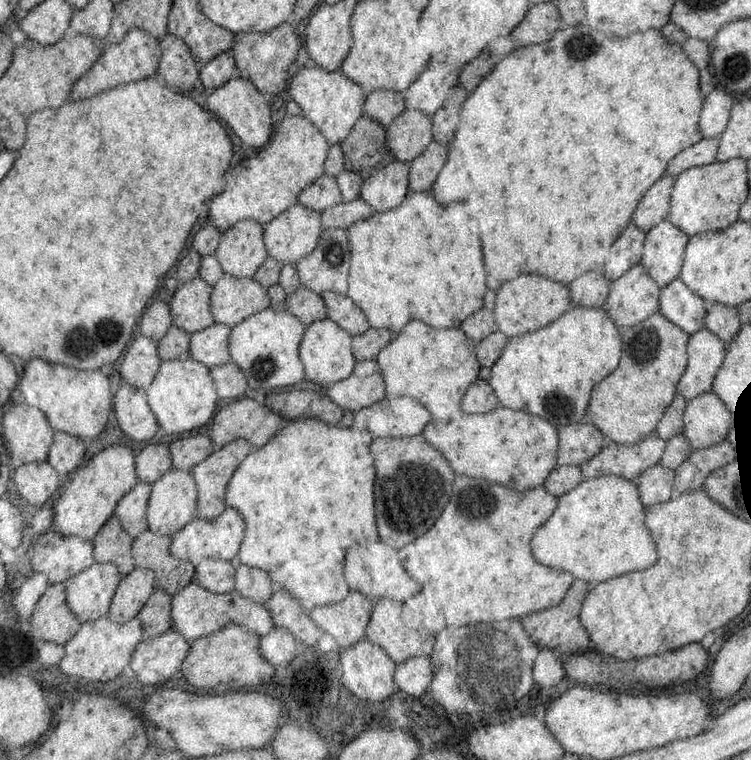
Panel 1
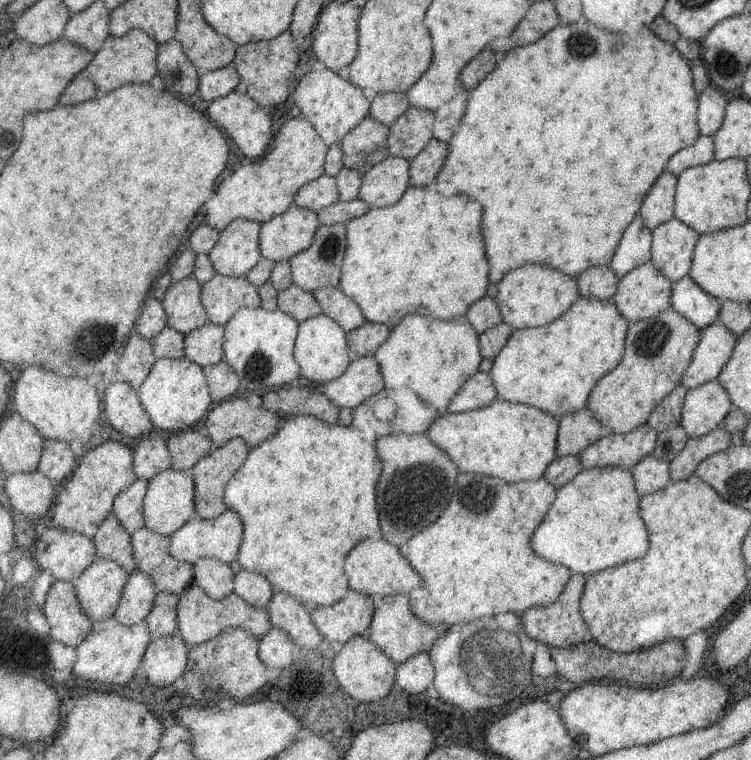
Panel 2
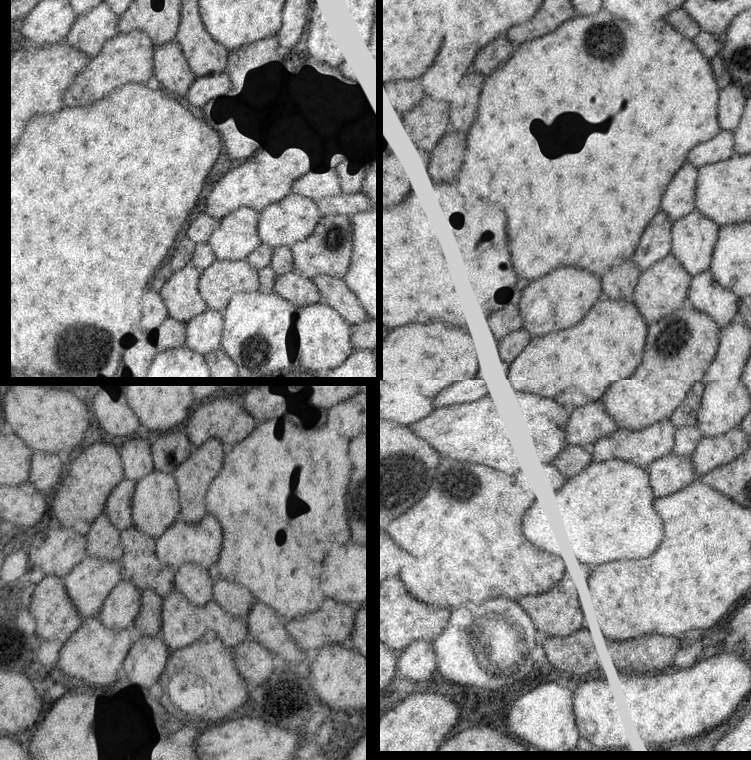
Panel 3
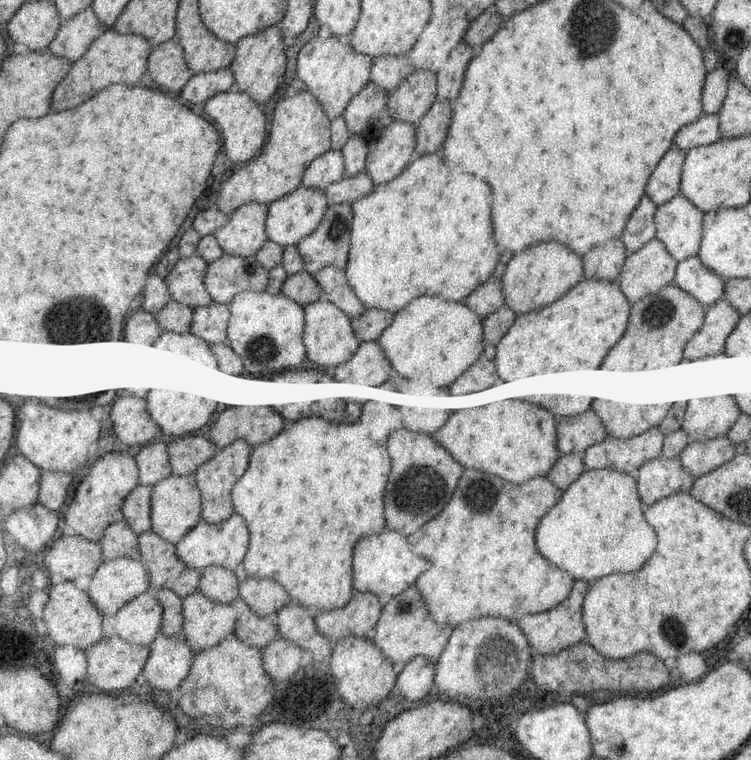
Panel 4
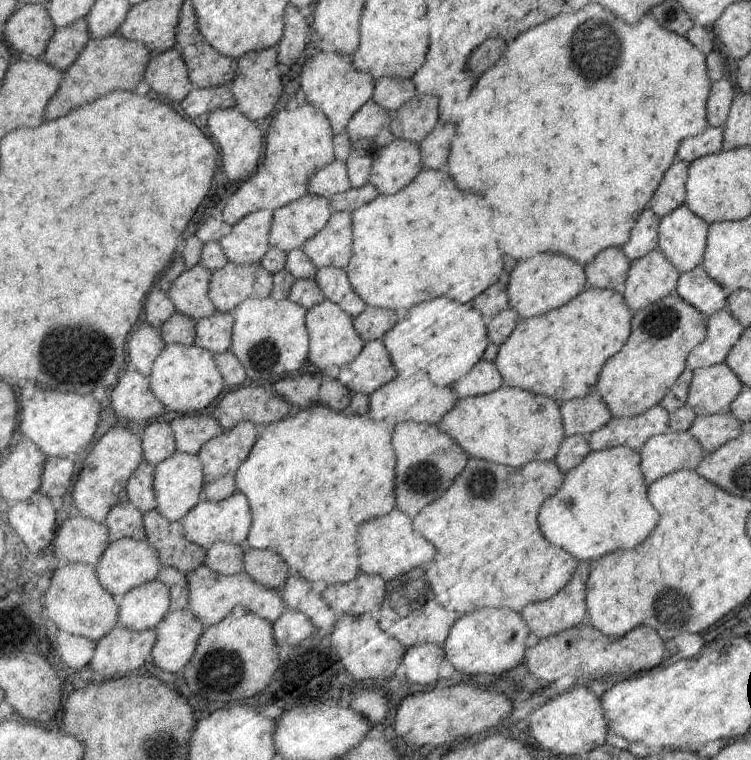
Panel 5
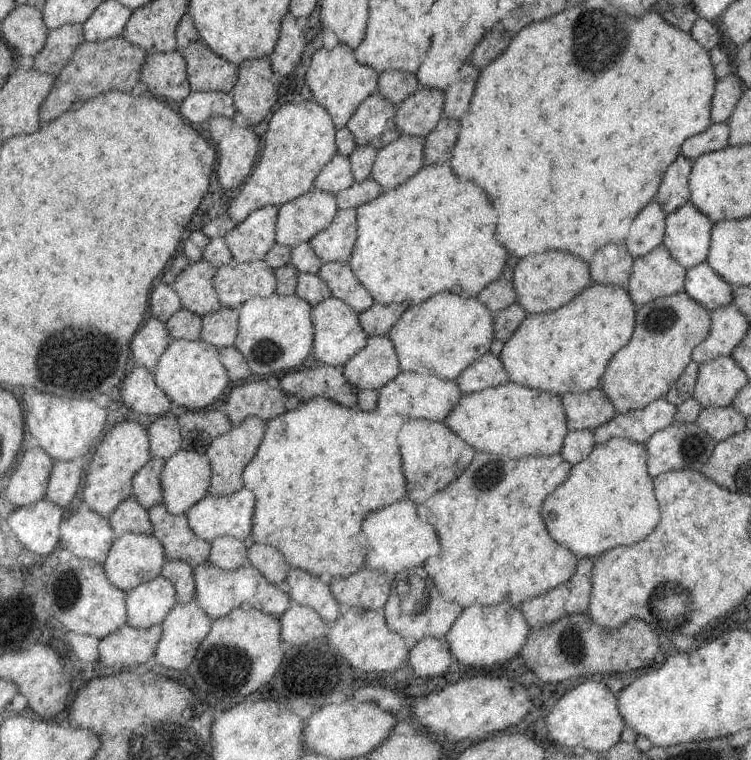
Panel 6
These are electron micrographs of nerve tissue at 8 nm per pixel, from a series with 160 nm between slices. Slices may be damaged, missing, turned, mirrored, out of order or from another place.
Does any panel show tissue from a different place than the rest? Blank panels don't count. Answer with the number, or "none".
none

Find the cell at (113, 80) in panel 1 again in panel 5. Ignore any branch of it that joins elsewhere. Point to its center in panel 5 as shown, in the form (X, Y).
(109, 64)

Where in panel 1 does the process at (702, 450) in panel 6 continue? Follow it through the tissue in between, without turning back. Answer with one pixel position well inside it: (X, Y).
(656, 486)

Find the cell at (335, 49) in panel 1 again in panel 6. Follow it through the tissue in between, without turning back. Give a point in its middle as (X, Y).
(344, 6)

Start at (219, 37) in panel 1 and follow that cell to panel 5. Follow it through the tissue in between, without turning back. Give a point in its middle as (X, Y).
(208, 68)

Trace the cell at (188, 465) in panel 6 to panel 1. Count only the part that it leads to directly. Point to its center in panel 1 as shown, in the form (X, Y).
(173, 504)

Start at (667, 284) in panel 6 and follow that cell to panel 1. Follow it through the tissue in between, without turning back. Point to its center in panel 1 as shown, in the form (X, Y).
(634, 296)

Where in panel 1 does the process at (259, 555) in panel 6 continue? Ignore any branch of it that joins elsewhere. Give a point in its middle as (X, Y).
(252, 584)

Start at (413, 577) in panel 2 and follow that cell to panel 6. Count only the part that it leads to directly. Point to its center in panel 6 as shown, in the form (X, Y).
(397, 540)

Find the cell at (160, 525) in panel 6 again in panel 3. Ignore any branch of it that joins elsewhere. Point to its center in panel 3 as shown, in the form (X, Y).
(141, 564)

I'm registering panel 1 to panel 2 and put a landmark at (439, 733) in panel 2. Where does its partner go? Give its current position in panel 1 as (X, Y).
(435, 734)

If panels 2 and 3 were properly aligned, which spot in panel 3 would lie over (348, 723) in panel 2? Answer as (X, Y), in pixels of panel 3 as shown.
(332, 741)

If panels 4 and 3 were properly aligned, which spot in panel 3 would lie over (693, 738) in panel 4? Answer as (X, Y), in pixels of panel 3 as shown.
(693, 710)

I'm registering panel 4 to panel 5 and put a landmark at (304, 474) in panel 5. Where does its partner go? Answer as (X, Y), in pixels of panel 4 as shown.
(304, 487)

